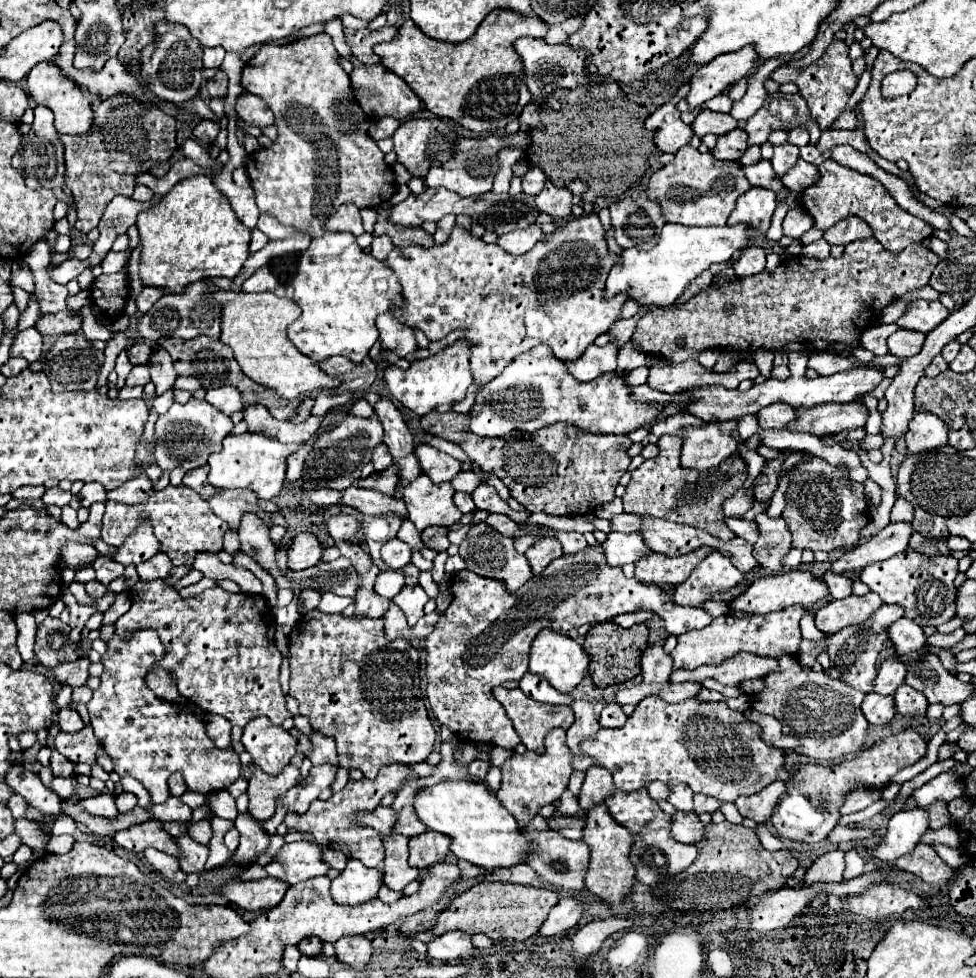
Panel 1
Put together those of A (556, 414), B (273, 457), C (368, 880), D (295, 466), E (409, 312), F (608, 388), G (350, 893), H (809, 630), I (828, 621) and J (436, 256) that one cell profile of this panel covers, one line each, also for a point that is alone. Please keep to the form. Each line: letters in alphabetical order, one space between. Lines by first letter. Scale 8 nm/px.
A F
B
C G
D
E J
H
I

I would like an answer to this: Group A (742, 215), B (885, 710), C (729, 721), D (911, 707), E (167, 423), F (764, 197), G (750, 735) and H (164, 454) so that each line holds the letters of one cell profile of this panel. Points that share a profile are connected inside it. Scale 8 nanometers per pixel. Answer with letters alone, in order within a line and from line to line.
A F
B
C G
D
E H

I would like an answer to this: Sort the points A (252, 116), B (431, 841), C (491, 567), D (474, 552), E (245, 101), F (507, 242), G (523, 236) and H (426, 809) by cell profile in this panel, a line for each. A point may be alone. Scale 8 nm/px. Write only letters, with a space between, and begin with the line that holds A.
A E
B
C D
F G
H

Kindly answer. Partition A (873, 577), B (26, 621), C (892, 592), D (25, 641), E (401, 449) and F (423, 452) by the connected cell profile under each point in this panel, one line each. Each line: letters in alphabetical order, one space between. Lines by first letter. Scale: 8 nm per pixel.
A C
B D
E
F

